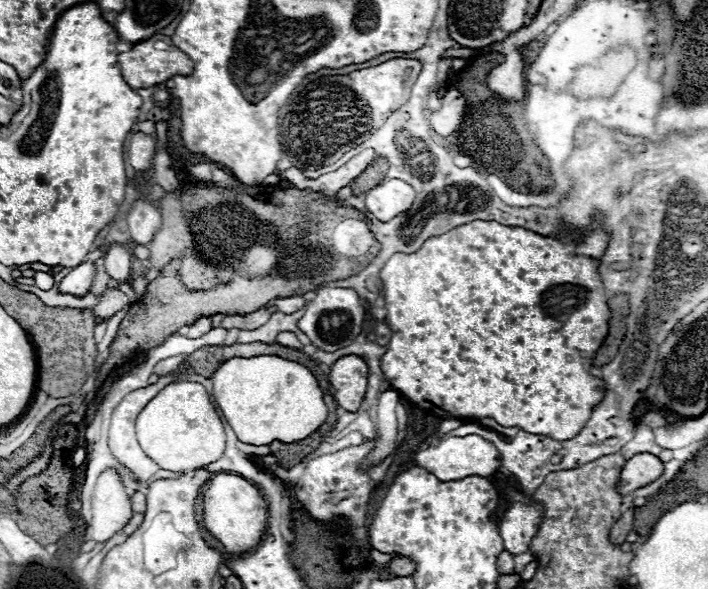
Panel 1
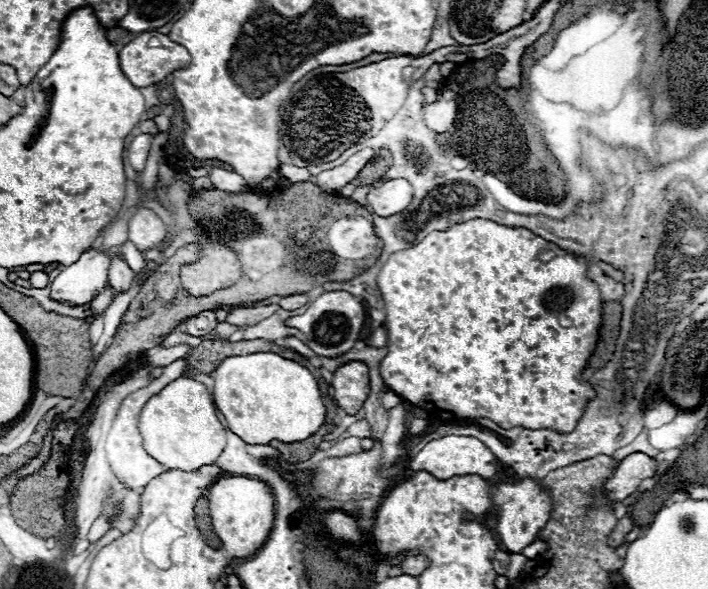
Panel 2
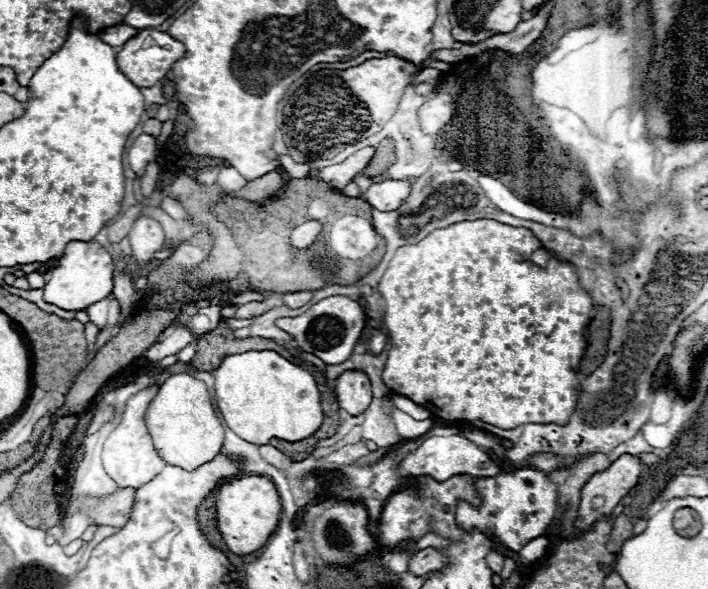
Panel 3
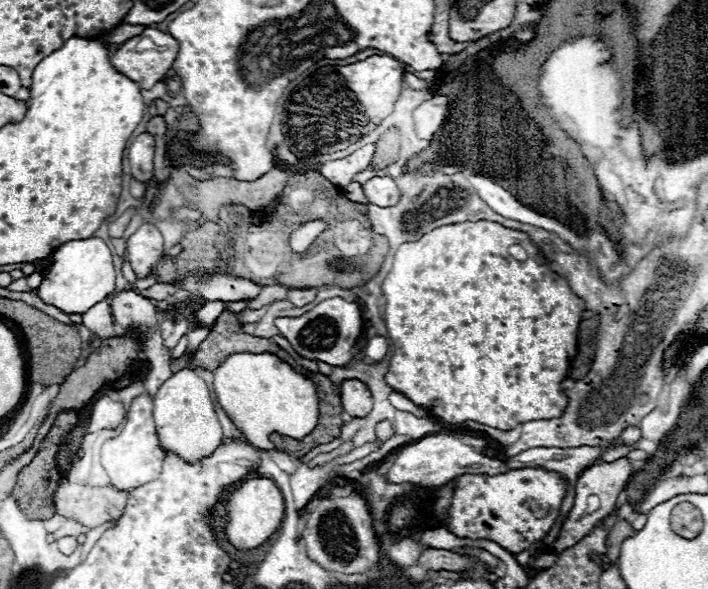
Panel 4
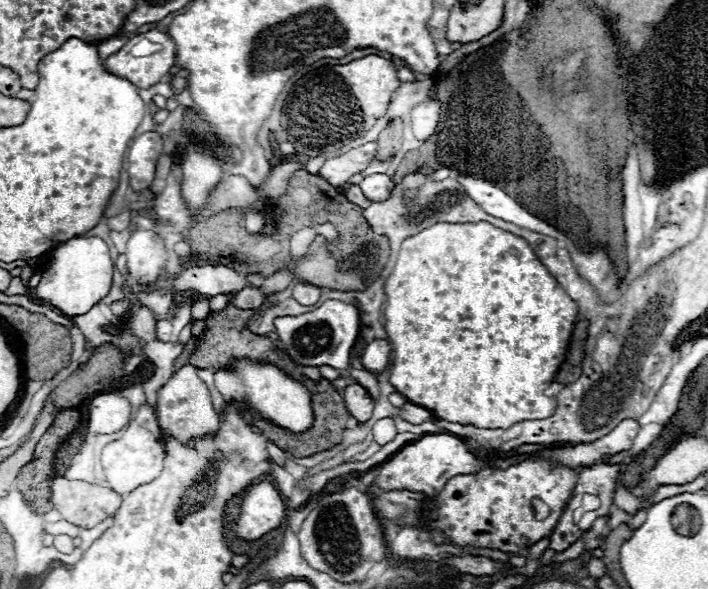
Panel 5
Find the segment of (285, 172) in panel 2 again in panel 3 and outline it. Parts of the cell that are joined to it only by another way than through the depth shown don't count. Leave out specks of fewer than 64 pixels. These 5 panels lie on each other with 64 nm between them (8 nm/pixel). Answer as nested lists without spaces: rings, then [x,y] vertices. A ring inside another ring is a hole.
[[[282,154],[278,160],[290,178],[306,178],[308,176],[308,164],[296,164],[290,156],[282,156]]]

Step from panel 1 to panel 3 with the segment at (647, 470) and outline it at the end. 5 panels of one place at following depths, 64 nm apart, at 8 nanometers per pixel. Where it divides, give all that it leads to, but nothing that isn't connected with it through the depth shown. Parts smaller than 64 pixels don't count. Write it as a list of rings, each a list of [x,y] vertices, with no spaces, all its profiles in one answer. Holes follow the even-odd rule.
[[[624,454],[616,462],[610,464],[604,472],[596,472],[590,476],[590,480],[582,486],[580,492],[580,506],[578,516],[574,522],[574,534],[586,532],[598,518],[612,514],[612,510],[618,506],[620,498],[626,496],[636,484],[642,474],[644,466],[636,456]],[[600,496],[604,504],[598,510],[592,510],[592,498]]]

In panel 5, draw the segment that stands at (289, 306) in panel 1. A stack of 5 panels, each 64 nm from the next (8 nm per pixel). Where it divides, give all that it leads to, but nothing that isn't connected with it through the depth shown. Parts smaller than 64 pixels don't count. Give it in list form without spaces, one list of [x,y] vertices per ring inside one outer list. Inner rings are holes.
[[[296,282],[294,290],[292,290],[292,298],[296,298],[300,304],[306,304],[306,306],[316,304],[320,294],[322,294],[322,288],[312,286],[308,282]]]

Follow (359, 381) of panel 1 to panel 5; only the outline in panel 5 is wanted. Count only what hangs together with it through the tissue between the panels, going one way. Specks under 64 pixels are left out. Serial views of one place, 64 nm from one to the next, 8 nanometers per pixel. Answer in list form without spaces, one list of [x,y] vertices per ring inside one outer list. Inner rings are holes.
[[[350,384],[344,388],[344,402],[346,402],[348,412],[358,422],[366,422],[372,416],[374,402],[372,402],[370,394],[366,392],[366,388],[362,388],[360,384]]]

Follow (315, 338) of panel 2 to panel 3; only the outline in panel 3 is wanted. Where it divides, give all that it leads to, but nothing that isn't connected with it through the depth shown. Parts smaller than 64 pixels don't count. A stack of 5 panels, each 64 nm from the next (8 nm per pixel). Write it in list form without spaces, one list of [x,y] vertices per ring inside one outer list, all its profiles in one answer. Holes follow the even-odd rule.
[[[330,296],[330,298],[316,302],[302,316],[278,318],[276,324],[278,324],[278,328],[282,328],[284,332],[288,332],[292,336],[292,342],[302,352],[314,354],[320,360],[324,360],[326,364],[342,364],[350,358],[350,354],[362,334],[362,328],[366,324],[366,316],[364,316],[364,308],[356,300],[350,300],[348,296]]]

